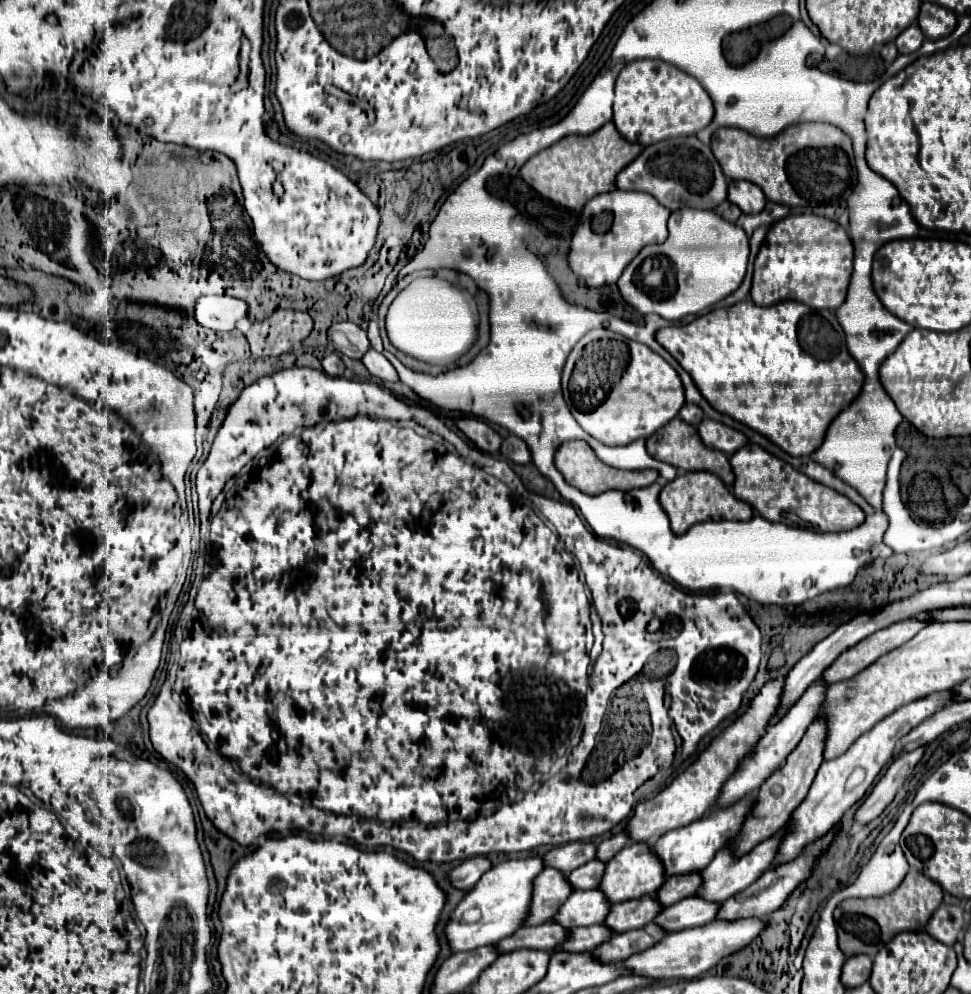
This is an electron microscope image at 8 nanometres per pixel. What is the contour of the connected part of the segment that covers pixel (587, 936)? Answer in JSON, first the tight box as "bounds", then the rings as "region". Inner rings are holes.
{"bounds":[559,925,613,951],"region":[[[591,925],[591,927],[577,927],[571,929],[571,943],[567,947],[559,947],[563,951],[593,951],[601,943],[609,941],[613,931],[605,925]]]}

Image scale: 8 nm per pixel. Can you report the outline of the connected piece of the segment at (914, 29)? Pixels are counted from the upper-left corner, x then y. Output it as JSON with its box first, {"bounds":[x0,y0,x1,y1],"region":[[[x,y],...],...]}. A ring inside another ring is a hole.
{"bounds":[895,23,923,55],"region":[[[913,23],[911,27],[907,27],[897,39],[895,39],[895,45],[897,45],[897,49],[899,49],[899,53],[903,55],[903,53],[915,53],[919,47],[921,47],[921,43],[923,43],[923,31],[919,29],[919,25],[917,23]]]}

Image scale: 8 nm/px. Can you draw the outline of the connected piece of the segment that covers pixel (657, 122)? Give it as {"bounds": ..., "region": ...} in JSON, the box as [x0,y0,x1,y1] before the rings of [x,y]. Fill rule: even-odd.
{"bounds":[613,59,713,145],"region":[[[641,59],[627,63],[615,85],[613,123],[617,131],[633,143],[653,145],[679,135],[695,135],[713,119],[713,101],[701,83],[689,73],[665,61]]]}

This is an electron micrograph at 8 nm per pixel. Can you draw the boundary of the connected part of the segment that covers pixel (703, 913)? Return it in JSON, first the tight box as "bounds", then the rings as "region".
{"bounds":[655,895,721,931],"region":[[[691,895],[671,907],[665,907],[665,911],[661,911],[655,917],[655,923],[665,927],[667,931],[699,927],[699,925],[705,925],[711,919],[715,919],[719,913],[719,907],[721,907],[721,903],[717,903],[717,901],[707,901],[701,895]]]}

